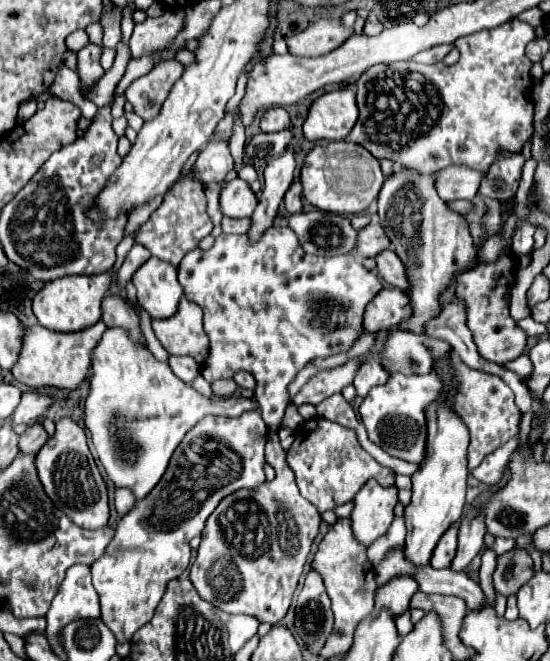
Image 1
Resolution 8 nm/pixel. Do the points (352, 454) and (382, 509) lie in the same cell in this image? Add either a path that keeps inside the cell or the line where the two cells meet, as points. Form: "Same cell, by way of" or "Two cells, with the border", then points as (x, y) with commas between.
Two cells, with the border (353, 500), (360, 491), (360, 488), (368, 480), (376, 479), (381, 485), (394, 485)

